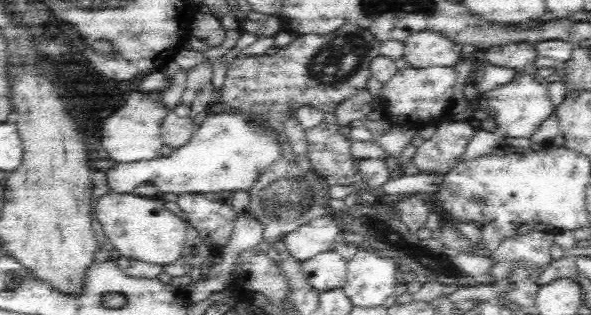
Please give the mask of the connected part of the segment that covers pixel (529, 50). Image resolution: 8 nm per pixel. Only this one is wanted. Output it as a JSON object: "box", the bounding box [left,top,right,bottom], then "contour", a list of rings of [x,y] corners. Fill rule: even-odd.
{"box":[485,43,538,72],"contour":[[[529,43],[493,47],[485,52],[485,61],[490,65],[507,67],[517,72],[527,65],[535,64],[538,57],[535,47]]]}

